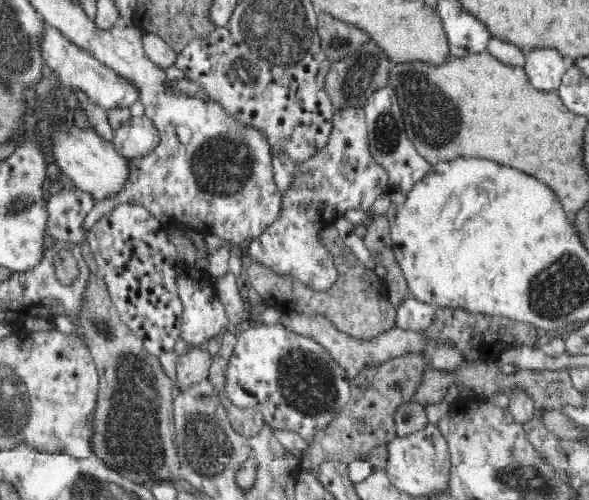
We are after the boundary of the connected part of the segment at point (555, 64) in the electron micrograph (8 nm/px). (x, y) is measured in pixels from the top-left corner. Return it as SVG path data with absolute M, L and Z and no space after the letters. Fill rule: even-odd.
M548 47L534 49L525 55L524 70L529 84L540 91L558 90L568 69L567 58Z

